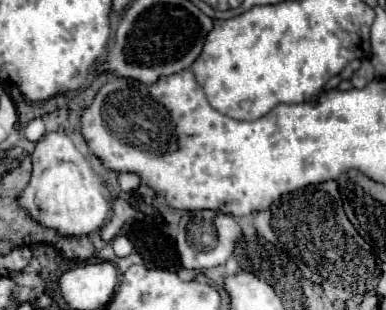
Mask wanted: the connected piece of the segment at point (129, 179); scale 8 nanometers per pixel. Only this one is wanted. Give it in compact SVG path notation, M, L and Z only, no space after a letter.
M119 173L119 185L123 191L131 193L141 185L141 177L137 173Z

